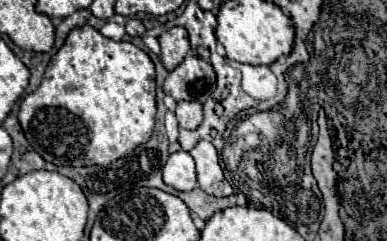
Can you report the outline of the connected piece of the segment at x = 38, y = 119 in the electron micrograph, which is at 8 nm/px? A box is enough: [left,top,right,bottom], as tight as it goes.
[18,25,154,167]

